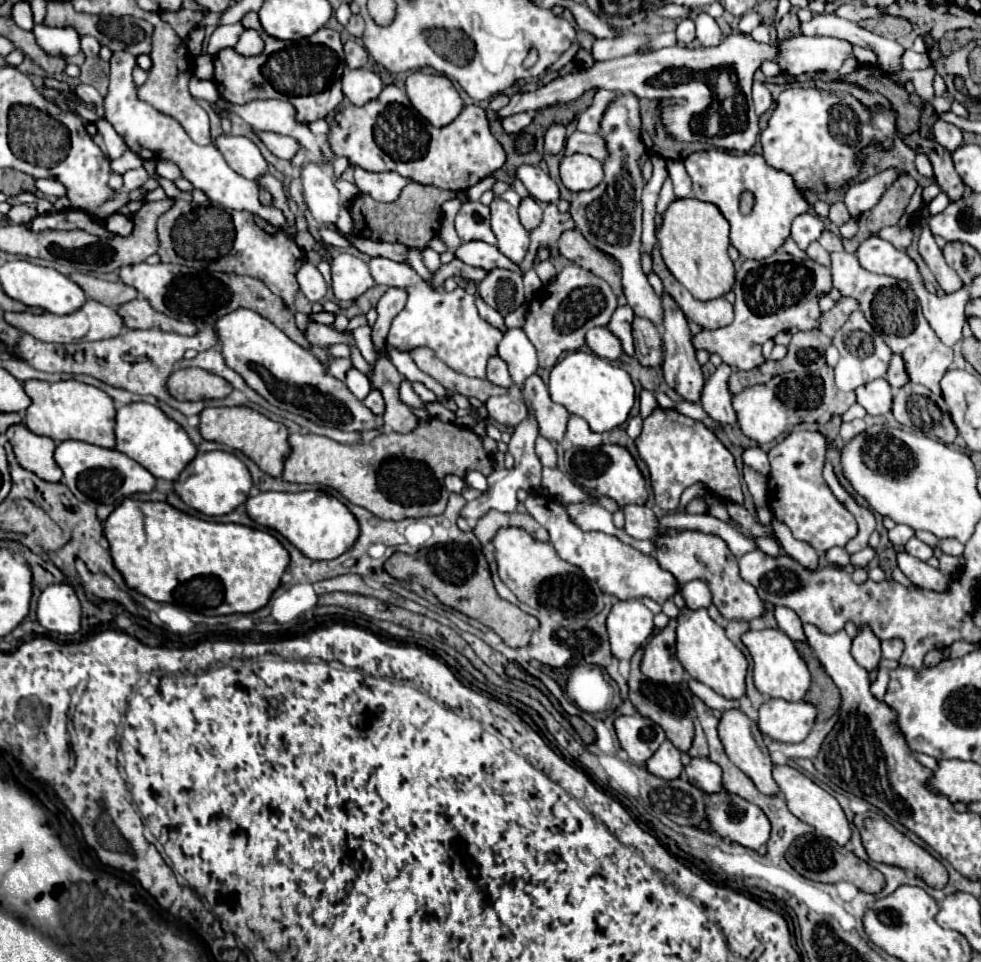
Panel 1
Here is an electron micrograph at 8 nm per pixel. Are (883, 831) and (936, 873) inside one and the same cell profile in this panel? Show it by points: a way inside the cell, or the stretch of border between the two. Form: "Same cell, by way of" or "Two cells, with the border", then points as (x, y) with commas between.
Same cell, by way of (908, 855)

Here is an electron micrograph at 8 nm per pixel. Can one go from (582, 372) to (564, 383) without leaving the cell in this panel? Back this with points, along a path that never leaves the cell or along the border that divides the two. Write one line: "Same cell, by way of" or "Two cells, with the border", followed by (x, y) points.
Same cell, by way of (574, 381)

